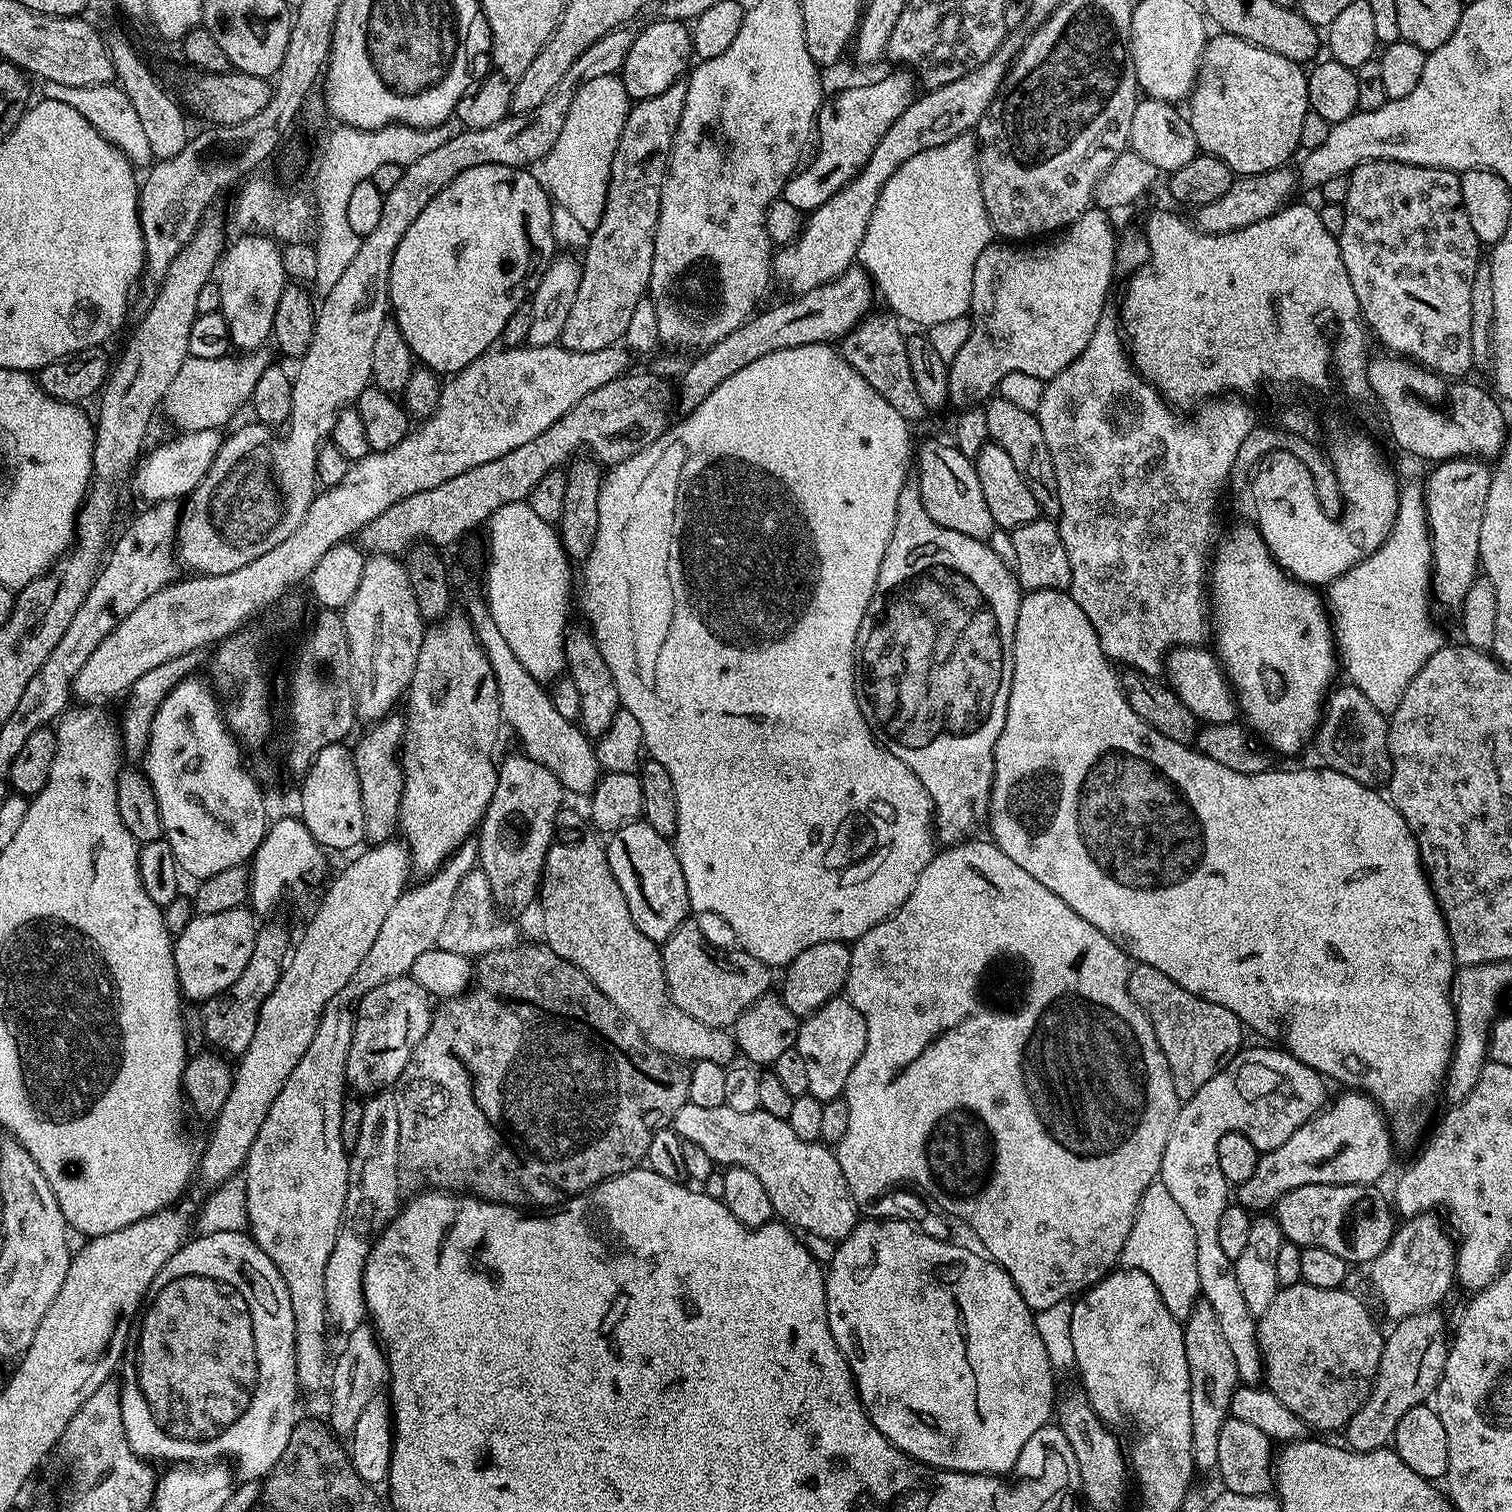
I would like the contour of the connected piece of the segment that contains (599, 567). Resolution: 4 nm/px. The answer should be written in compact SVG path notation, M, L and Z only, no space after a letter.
M827 343L827 344L811 344L811 345L810 345L810 346L794 346L794 347L793 347L793 348L791 348L791 349L790 349L790 350L774 350L774 354L766 354L766 355L765 355L765 356L763 356L763 357L762 357L762 358L758 358L758 362L750 362L750 366L742 366L742 370L738 370L738 374L730 374L730 378L726 378L726 382L722 382L722 383L721 383L721 384L719 384L719 385L718 385L718 386L717 386L717 388L715 388L715 389L714 389L714 390L713 390L713 391L712 391L712 392L711 392L711 393L710 393L710 394L709 394L709 396L707 396L707 398L705 398L705 400L704 400L704 401L702 401L702 403L701 403L701 404L699 404L699 405L698 405L698 407L697 407L697 408L695 408L695 410L693 410L693 411L692 411L692 412L690 412L690 413L687 413L687 415L685 415L685 416L684 416L684 417L683 417L683 419L681 419L681 420L684 420L684 421L682 421L682 422L681 422L681 424L678 424L678 425L676 425L676 426L675 426L675 427L674 427L674 428L673 428L673 429L672 429L672 427L671 427L671 428L670 428L670 429L669 429L669 430L668 430L668 431L665 431L665 432L664 432L664 434L663 434L663 435L662 435L662 436L661 436L661 437L660 437L660 439L659 439L659 440L657 440L657 441L656 441L656 443L654 443L654 444L649 444L649 445L648 445L648 447L647 447L647 448L645 448L645 449L643 449L643 451L641 451L641 452L640 452L640 453L639 453L639 454L637 454L637 455L635 455L635 456L633 456L633 457L632 457L632 459L631 459L631 461L630 461L630 463L628 463L628 462L625 462L625 463L622 463L622 464L614 464L614 465L611 465L611 467L609 467L609 468L608 468L608 469L607 469L607 472L606 472L606 475L605 475L605 476L604 476L604 477L603 477L603 480L602 480L602 487L601 487L601 490L600 490L600 501L599 501L599 502L598 502L598 510L599 510L599 511L600 511L600 521L599 521L599 522L598 522L598 526L597 526L597 527L596 527L596 541L594 541L594 542L593 542L593 543L592 543L592 552L591 552L591 553L590 553L590 554L589 554L589 555L588 555L588 559L587 559L587 561L586 561L586 563L585 563L585 564L584 564L584 565L583 565L583 568L584 568L584 567L585 567L585 568L584 568L584 584L585 584L585 586L586 586L586 587L588 587L588 596L589 596L589 598L590 598L590 599L592 599L592 625L590 625L590 628L591 628L591 631L592 631L592 632L593 632L593 633L594 633L594 635L595 635L595 637L596 637L596 645L598 645L598 646L599 646L599 647L600 647L600 649L601 649L601 650L602 650L602 658L606 658L606 666L610 666L610 674L611 674L611 675L612 675L612 677L613 677L613 678L614 678L614 682L615 682L615 683L616 683L616 685L617 685L617 686L618 686L618 694L619 694L619 695L620 695L620 703L621 703L621 705L622 705L622 708L623 708L623 711L626 711L626 712L629 712L629 713L630 713L630 714L634 714L634 718L638 718L638 726L642 726L642 734L643 734L643 735L644 735L644 747L645 747L645 749L646 749L646 752L647 752L647 755L648 755L648 756L649 756L649 757L652 757L652 758L653 758L653 759L656 759L656 760L658 760L658 761L660 761L660 762L662 762L662 763L663 763L663 764L664 764L664 765L665 765L665 766L666 766L666 770L670 770L670 778L671 778L671 779L672 779L672 781L673 781L673 782L674 782L674 794L675 794L675 795L676 795L676 797L677 797L677 798L678 798L678 822L677 822L677 823L676 823L676 835L675 835L675 837L674 837L674 847L675 847L675 849L676 849L676 857L677 857L677 858L678 858L678 862L679 862L679 863L680 863L680 865L681 865L681 866L682 866L682 874L683 874L683 875L684 875L684 877L685 877L685 878L686 878L686 890L687 890L687 891L688 891L688 902L689 902L689 905L690 905L690 908L691 908L691 911L692 911L692 912L693 912L693 913L696 913L696 912L713 912L713 914L714 914L714 915L716 915L716 916L721 916L721 918L722 918L722 919L724 919L724 920L725 920L725 922L726 922L726 923L728 923L728 924L729 924L729 926L730 926L730 927L732 927L732 932L733 932L733 934L734 934L734 935L736 935L736 940L737 940L737 942L738 942L738 943L740 943L740 944L741 944L741 946L742 946L742 947L744 947L744 948L741 948L741 949L743 949L743 951L744 951L744 952L745 952L745 953L747 953L747 955L749 955L749 956L751 956L751 957L752 957L752 959L753 959L753 960L761 960L761 962L762 962L762 963L763 963L763 964L766 964L766 965L769 965L769 966L771 966L771 967L772 967L772 968L773 968L773 969L776 969L776 968L777 968L777 969L776 969L776 970L780 970L780 969L783 969L783 968L784 968L784 967L785 967L785 966L786 966L786 965L788 965L788 963L790 963L790 961L792 961L792 960L793 960L793 959L794 959L794 958L798 958L798 954L802 954L802 950L806 950L806 949L807 949L807 948L809 948L809 947L810 947L810 946L818 946L818 945L819 945L819 944L821 944L821 943L822 943L822 942L834 942L834 941L835 941L835 940L843 940L843 941L845 941L845 942L855 942L855 940L856 940L856 939L858 939L858 937L859 937L859 936L861 936L861 935L862 935L862 934L866 934L866 930L870 930L870 929L871 929L871 928L873 928L873 927L874 927L874 926L878 926L878 922L882 922L882 921L883 921L883 920L884 920L884 919L886 919L886 917L887 917L887 916L892 916L892 915L893 915L893 914L895 914L895 912L896 912L896 911L898 911L898 909L899 909L899 908L901 908L901 907L902 907L902 905L904 905L904 903L905 903L905 902L906 902L906 898L910 898L910 894L911 894L911 893L912 893L912 891L913 891L913 890L914 890L914 882L918 882L918 878L919 878L919 877L920 877L920 875L921 875L921 874L922 874L922 870L926 870L926 866L927 866L927 865L928 865L928 863L930 863L930 861L931 861L931 860L932 860L932 857L933 857L933 855L934 855L934 847L933 847L933 848L932 848L932 844L933 844L933 845L934 845L934 809L933 809L933 807L932 807L932 799L931 799L931 798L930 798L930 794L929 794L929 793L928 793L928 791L927 791L927 790L926 790L926 786L922 786L922 782L921 782L921 781L920 781L920 779L918 779L918 778L917 778L917 776L916 776L916 775L914 775L914 774L913 774L913 772L912 772L912 771L911 771L911 770L910 770L910 766L906 766L906 762L902 762L902 758L898 758L898 757L897 757L897 756L896 756L896 755L895 755L895 754L894 754L894 753L892 753L892 750L891 750L891 747L888 747L888 746L885 746L885 745L884 745L884 744L883 744L883 743L881 743L881 741L880 741L880 740L879 740L879 739L877 739L877 740L878 740L878 741L876 741L876 740L875 740L875 738L874 738L874 737L872 737L872 732L873 732L873 729L872 729L872 728L871 728L871 727L869 727L869 728L870 728L870 729L868 729L868 728L867 728L867 726L866 726L866 725L864 725L864 716L865 716L865 720L866 720L866 712L865 712L865 709L864 709L864 712L863 712L863 710L862 710L862 709L860 709L860 700L859 700L859 698L858 698L858 697L856 697L856 664L857 664L857 668L858 668L858 641L859 641L859 640L860 640L860 639L861 639L861 636L860 636L860 627L862 627L862 626L863 626L863 624L864 624L864 615L866 615L866 614L867 614L867 612L868 612L868 607L870 607L870 606L871 606L871 604L872 604L872 595L874 595L874 594L875 594L875 595L877 595L877 592L878 592L878 589L877 589L877 587L876 587L876 583L877 583L877 582L878 582L878 578L879 578L879 570L880 570L880 567L881 567L881 566L882 566L882 562L883 562L883 558L884 558L884 555L885 555L885 554L886 554L886 552L887 552L887 550L888 550L888 543L889 543L889 542L890 542L890 540L891 540L891 538L892 538L892 535L893 535L893 534L894 534L894 528L895 528L895 526L896 526L896 519L897 519L897 518L898 518L898 500L899 500L899 495L900 495L900 494L902 494L902 490L903 490L903 489L904 489L904 485L905 485L905 484L907 484L907 483L909 483L909 480L910 480L910 476L908 476L908 468L909 468L909 472L910 472L910 465L911 465L911 464L912 464L912 463L913 463L913 460L914 460L914 448L913 448L913 452L912 452L912 436L911 436L911 434L910 434L910 433L908 433L908 429L910 429L910 424L909 424L909 422L907 422L907 420L904 420L904 419L903 419L903 418L902 418L902 415L901 415L901 414L898 414L898 412L897 412L897 410L894 410L894 408L893 408L893 407L892 407L892 406L890 406L890 404L889 404L889 402L887 402L887 400L886 400L886 398L884 398L884 397L883 397L883 396L881 396L881 394L878 394L878 391L876 391L876 390L874 390L874 387L872 387L872 386L870 386L870 383L868 383L868 382L866 382L866 378L864 378L864 377L863 377L863 376L862 376L862 374L860 374L860 373L858 373L858 372L856 372L856 371L855 371L855 369L853 369L853 368L852 368L852 367L851 367L851 365L849 365L849 364L848 364L848 363L847 363L847 361L845 361L845 360L844 360L844 357L842 357L842 355L841 355L841 353L840 353L840 352L839 352L839 351L837 351L837 349L836 349L836 348L835 348L835 347L833 347L833 345L832 345L832 344L831 344L831 343Z

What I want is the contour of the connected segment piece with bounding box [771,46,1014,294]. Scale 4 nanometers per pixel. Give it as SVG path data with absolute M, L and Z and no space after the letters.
M1008 46L1000 48L996 55L990 57L985 64L967 72L957 81L925 91L925 96L917 95L910 107L902 114L898 114L894 126L890 126L890 130L886 130L886 134L882 134L882 142L878 142L878 146L874 146L874 154L870 154L866 166L862 166L859 174L842 190L834 194L833 198L827 199L822 206L809 213L799 235L788 245L783 245L773 255L771 275L775 279L776 276L780 279L782 287L789 288L792 291L789 293L792 294L809 292L815 288L821 288L823 284L828 284L831 280L836 280L846 269L853 267L857 250L860 249L862 238L870 226L870 218L878 206L882 186L886 186L886 182L890 182L894 170L898 170L898 166L910 162L910 158L914 158L914 154L931 152L934 148L946 146L946 142L971 133L975 129L986 114L988 107L994 102L996 93L1000 91L1000 85L1004 83L1004 77L1014 56L1013 49L1008 48Z

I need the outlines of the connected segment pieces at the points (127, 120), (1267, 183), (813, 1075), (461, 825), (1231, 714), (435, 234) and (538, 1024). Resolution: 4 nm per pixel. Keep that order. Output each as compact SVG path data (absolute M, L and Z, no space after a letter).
M47 82L43 87L43 95L47 99L62 102L78 110L78 114L82 114L82 118L86 118L86 122L90 122L90 126L94 126L94 130L102 134L102 138L106 138L115 148L123 152L124 157L131 162L133 169L147 170L152 167L154 157L142 122L138 119L130 98L126 98L126 94L115 83L98 86L62 86L62 82Z
M1285 166L1262 174L1233 179L1230 190L1226 190L1226 194L1222 194L1222 198L1195 209L1194 216L1197 220L1195 223L1200 231L1222 233L1230 230L1242 230L1254 222L1262 222L1273 216L1275 212L1280 211L1295 197L1292 195L1296 192L1298 176L1293 169L1292 172L1290 169L1291 167Z
M837 998L829 1004L823 1004L801 1023L795 1049L798 1054L802 1054L806 1065L810 1081L809 1096L821 1102L843 1097L851 1071L854 1066L858 1066L858 1060L866 1050L867 1034L868 1027L862 1014L846 998Z
M449 614L439 621L435 626L429 627L424 634L422 650L418 654L416 669L412 675L412 683L408 685L406 691L406 702L408 700L408 712L406 711L406 731L404 733L404 743L402 745L404 765L404 797L400 803L400 822L398 825L401 833L412 836L411 857L415 871L431 874L452 855L454 849L461 842L467 841L468 836L476 829L479 829L481 821L488 809L490 798L494 794L496 785L496 773L498 771L497 757L492 757L492 747L496 744L496 731L502 728L502 717L500 714L500 703L498 702L498 682L494 682L494 670L490 670L490 662L474 634L472 624L469 622L467 615Z
M1181 646L1168 653L1166 657L1166 676L1169 676L1171 682L1170 688L1176 693L1178 699L1185 704L1194 715L1197 721L1204 724L1231 724L1238 716L1238 696L1230 687L1229 677L1222 667L1221 661L1215 655L1207 652L1204 646Z
M491 164L490 166L470 166L470 170L462 170L444 189L434 197L410 222L410 230L402 234L402 242L398 242L398 250L394 250L392 255L392 265L390 266L390 278L388 279L388 303L391 315L394 317L398 330L402 332L402 338L406 340L406 346L410 346L413 357L423 367L431 370L432 373L455 374L462 371L470 362L474 362L485 352L493 347L492 344L501 339L504 334L506 322L510 322L510 314L518 310L521 304L525 303L535 292L542 274L547 270L549 264L554 259L554 253L558 245L552 236L552 206L547 190L543 183L531 176L531 171L524 168L511 168L501 164Z
M537 942L537 944L530 945L529 948L517 946L514 948L499 948L497 952L487 952L485 956L479 957L475 961L474 975L468 991L460 996L445 999L441 1004L444 1005L441 1008L439 1006L435 1009L432 1025L428 1028L427 1034L422 1038L422 1042L418 1042L418 1046L410 1054L410 1062L406 1062L402 1074L397 1078L394 1085L394 1095L398 1102L400 1170L405 1185L412 1184L417 1180L418 1183L424 1184L420 1186L431 1186L436 1190L467 1190L469 1193L481 1198L487 1198L497 1204L509 1206L541 1204L544 1207L541 1209L548 1210L553 1206L563 1205L571 1200L573 1196L579 1196L581 1192L586 1192L589 1188L596 1187L603 1180L609 1180L611 1176L629 1172L631 1168L641 1167L645 1163L654 1134L658 1134L658 1130L669 1127L672 1119L678 1114L680 1107L688 1103L688 1095L690 1094L689 1065L677 1060L674 1056L667 1056L666 1053L659 1052L654 1046L650 1046L650 1042L646 1042L646 1038L638 1030L638 1026L634 1026L634 1022L629 1020L622 1010L618 1010L618 1006L614 1006L614 1002L610 1002L610 998L606 998L606 994L602 994L597 990L594 982L590 982L590 978L586 978L586 974L582 974L582 970L578 970L570 962L566 962L561 956L554 954L543 943Z

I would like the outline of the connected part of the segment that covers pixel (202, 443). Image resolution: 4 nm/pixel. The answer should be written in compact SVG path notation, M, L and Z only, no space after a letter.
M214 428L186 432L177 435L175 437L177 440L168 440L165 444L158 445L152 453L149 451L134 472L134 481L136 480L136 488L140 491L141 498L150 500L146 502L159 502L162 500L179 501L181 498L191 496L198 482L206 478L206 470L210 470L218 454L222 443L220 435L221 433Z

